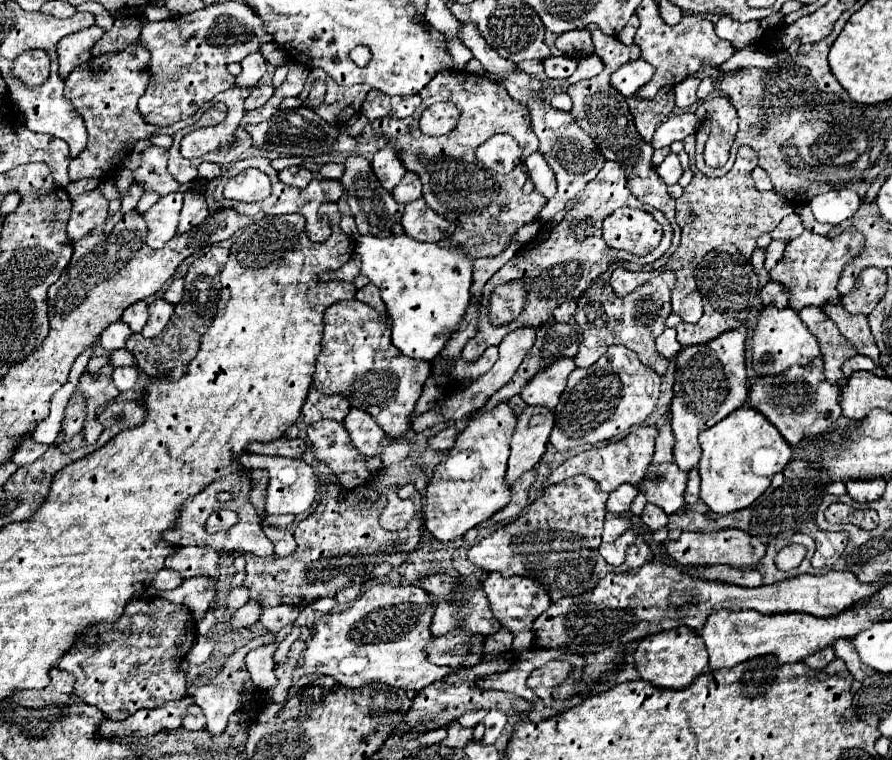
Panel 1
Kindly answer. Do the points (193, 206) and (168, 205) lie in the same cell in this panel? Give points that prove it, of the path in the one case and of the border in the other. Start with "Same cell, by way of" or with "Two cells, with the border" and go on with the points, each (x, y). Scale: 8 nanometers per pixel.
Two cells, with the border (177, 234), (176, 231), (179, 223), (179, 216), (184, 202), (183, 190)

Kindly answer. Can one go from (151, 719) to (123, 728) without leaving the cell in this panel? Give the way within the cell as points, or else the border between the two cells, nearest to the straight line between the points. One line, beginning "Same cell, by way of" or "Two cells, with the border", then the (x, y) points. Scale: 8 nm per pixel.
Same cell, by way of (143, 725)

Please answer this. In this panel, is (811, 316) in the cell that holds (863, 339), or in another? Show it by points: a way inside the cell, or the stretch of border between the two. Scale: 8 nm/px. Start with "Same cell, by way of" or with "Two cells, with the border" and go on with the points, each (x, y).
Two cells, with the border (824, 309), (825, 314), (835, 322), (841, 334), (855, 347), (858, 353)

